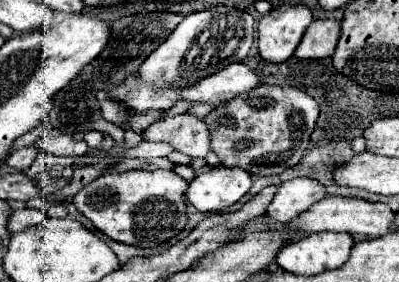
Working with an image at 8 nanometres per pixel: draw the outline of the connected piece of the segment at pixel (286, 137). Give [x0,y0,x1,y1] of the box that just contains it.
[204,85,320,175]

